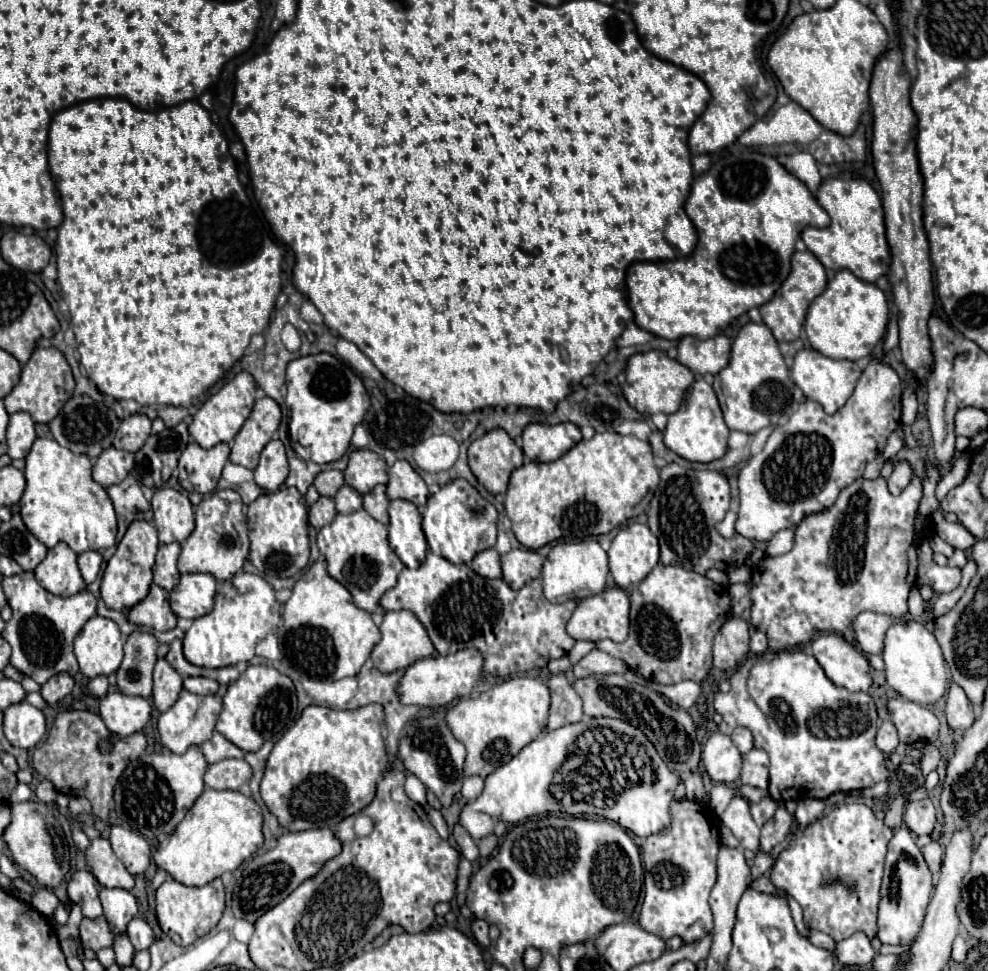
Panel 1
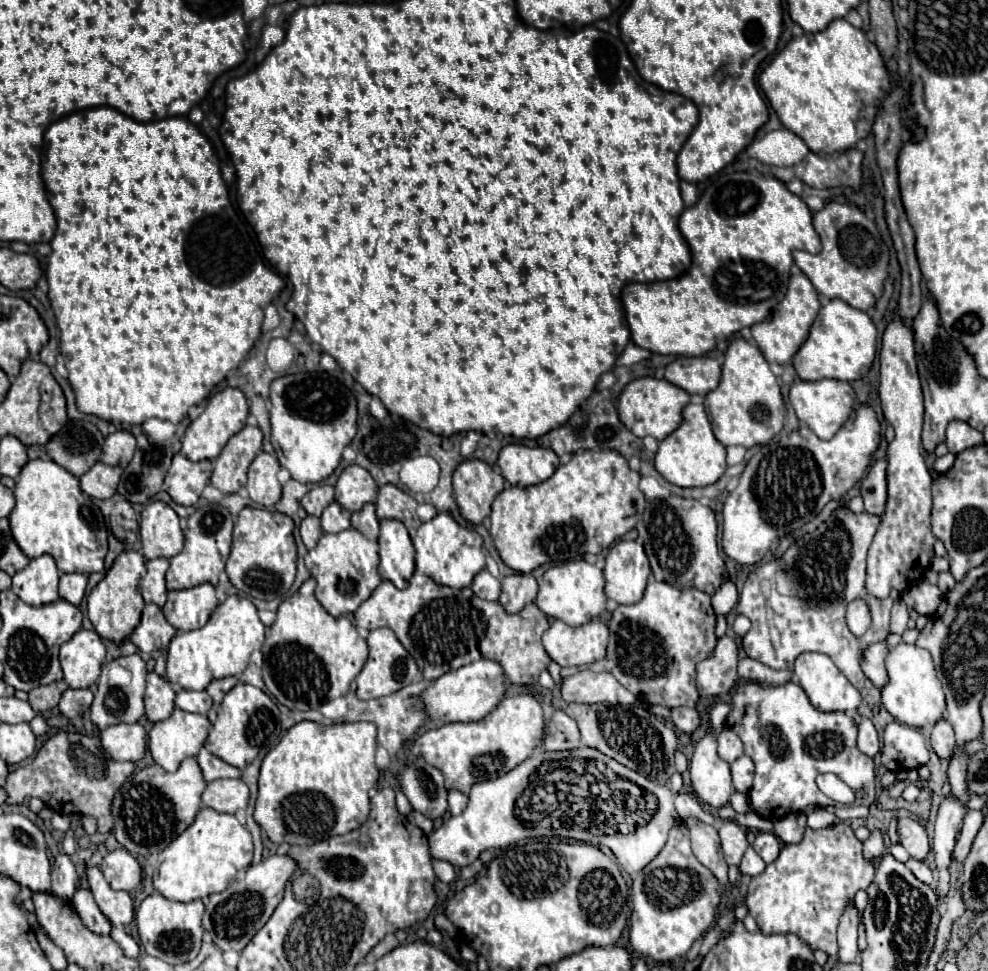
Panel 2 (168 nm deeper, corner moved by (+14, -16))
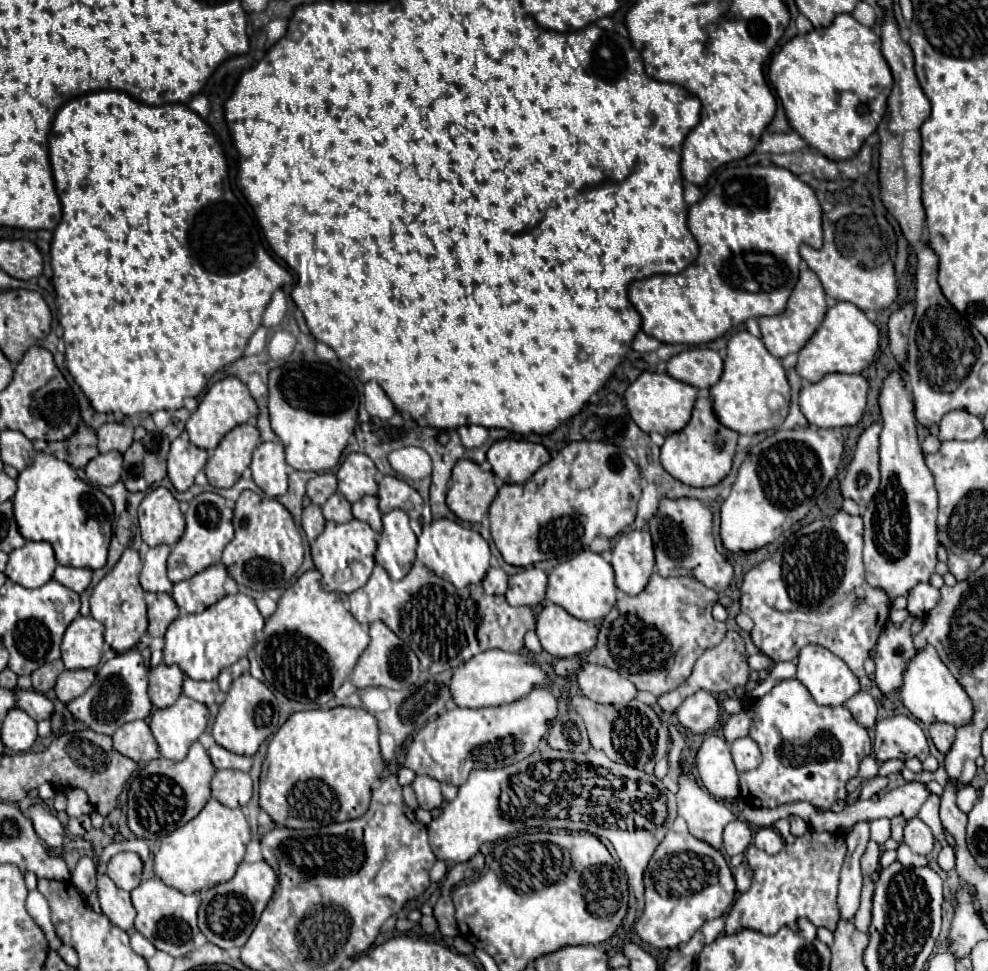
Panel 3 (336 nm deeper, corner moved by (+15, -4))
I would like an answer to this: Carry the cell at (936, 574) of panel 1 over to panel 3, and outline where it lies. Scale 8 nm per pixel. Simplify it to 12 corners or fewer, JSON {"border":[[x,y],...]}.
{"border":[[916,584],[908,594],[910,614],[922,618],[938,604],[938,588]]}

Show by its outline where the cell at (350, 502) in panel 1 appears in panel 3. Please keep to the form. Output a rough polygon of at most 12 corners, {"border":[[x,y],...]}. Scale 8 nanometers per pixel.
{"border":[[332,494],[322,514],[332,522],[352,520],[350,502]]}

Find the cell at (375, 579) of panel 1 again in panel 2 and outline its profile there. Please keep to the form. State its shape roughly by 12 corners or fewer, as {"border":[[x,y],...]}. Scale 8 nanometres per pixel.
{"border":[[323,534],[305,556],[315,598],[353,614],[381,582],[377,542]]}

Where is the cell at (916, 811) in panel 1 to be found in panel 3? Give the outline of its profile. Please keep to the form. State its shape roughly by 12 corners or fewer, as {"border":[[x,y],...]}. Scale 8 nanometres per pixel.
{"border":[[910,818],[904,842],[912,852],[932,852],[934,836],[920,818]]}

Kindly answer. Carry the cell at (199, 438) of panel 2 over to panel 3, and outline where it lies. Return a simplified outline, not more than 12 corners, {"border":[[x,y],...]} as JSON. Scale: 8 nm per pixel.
{"border":[[218,380],[186,422],[190,442],[214,450],[258,414],[246,384]]}

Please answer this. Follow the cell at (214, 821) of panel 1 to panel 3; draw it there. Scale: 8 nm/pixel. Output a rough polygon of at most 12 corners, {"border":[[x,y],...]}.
{"border":[[216,798],[162,840],[154,872],[184,894],[228,882],[250,826]]}

